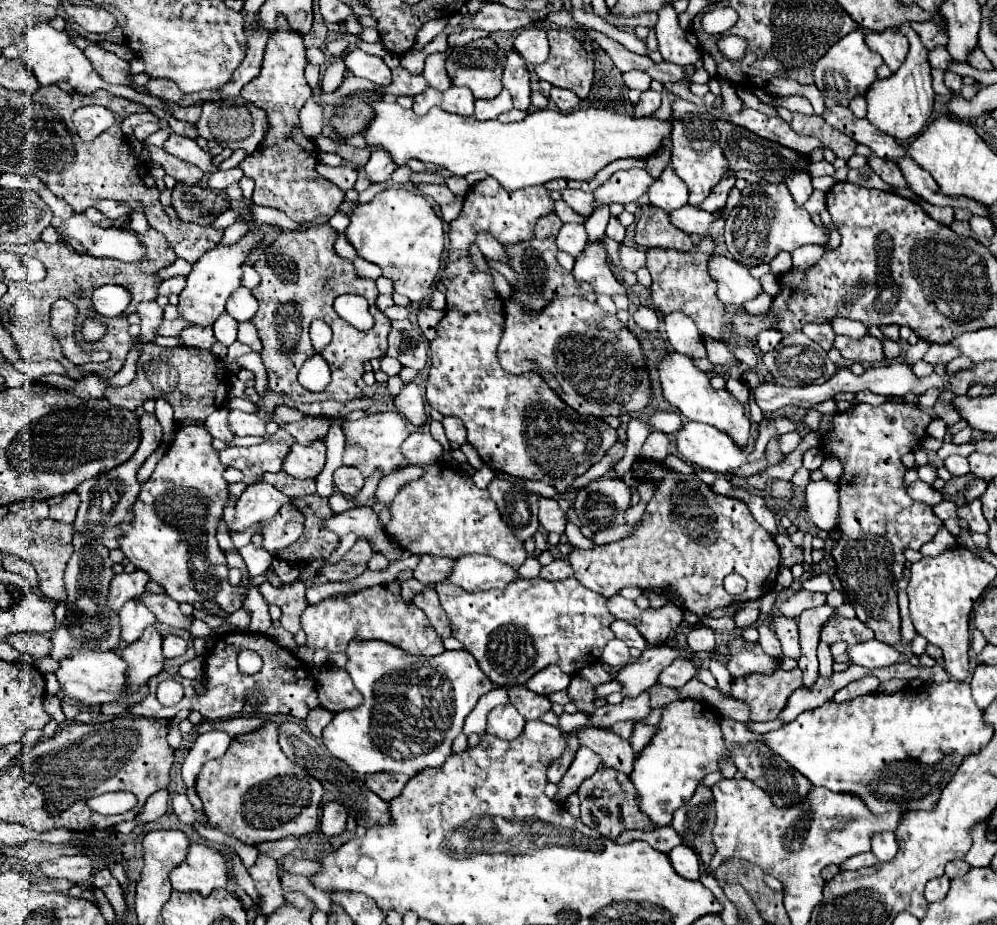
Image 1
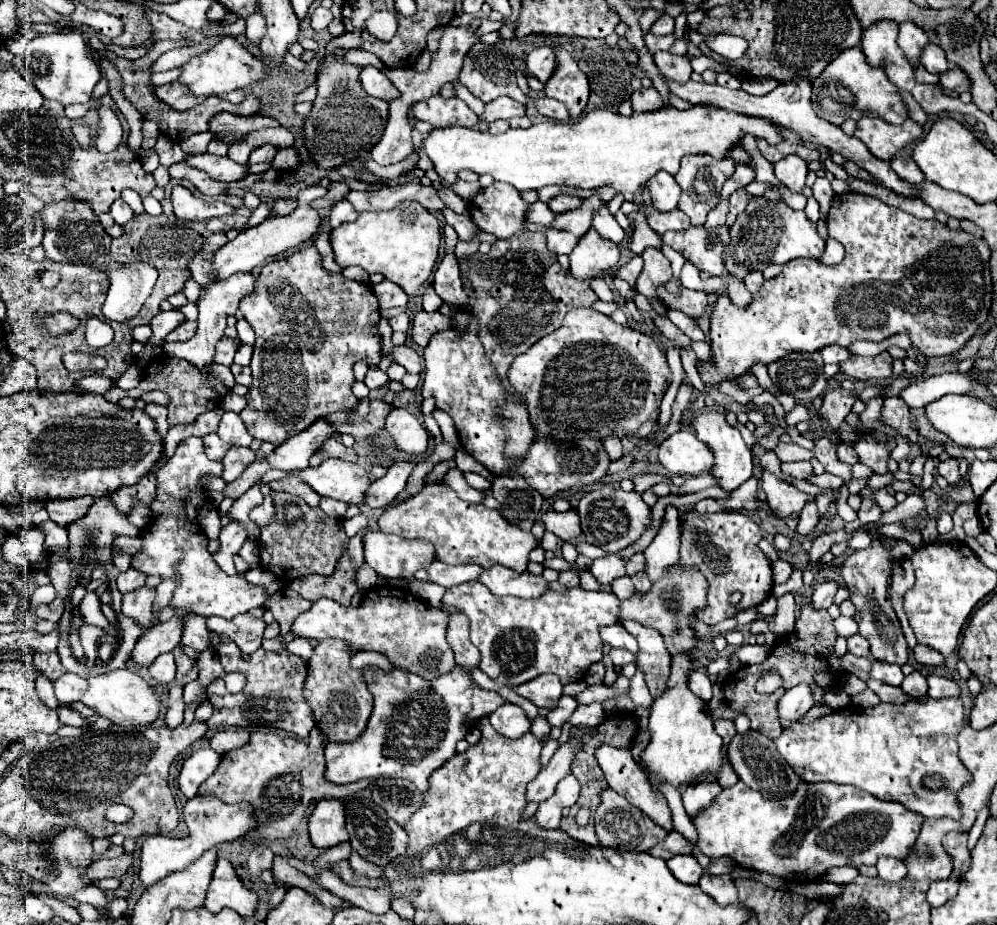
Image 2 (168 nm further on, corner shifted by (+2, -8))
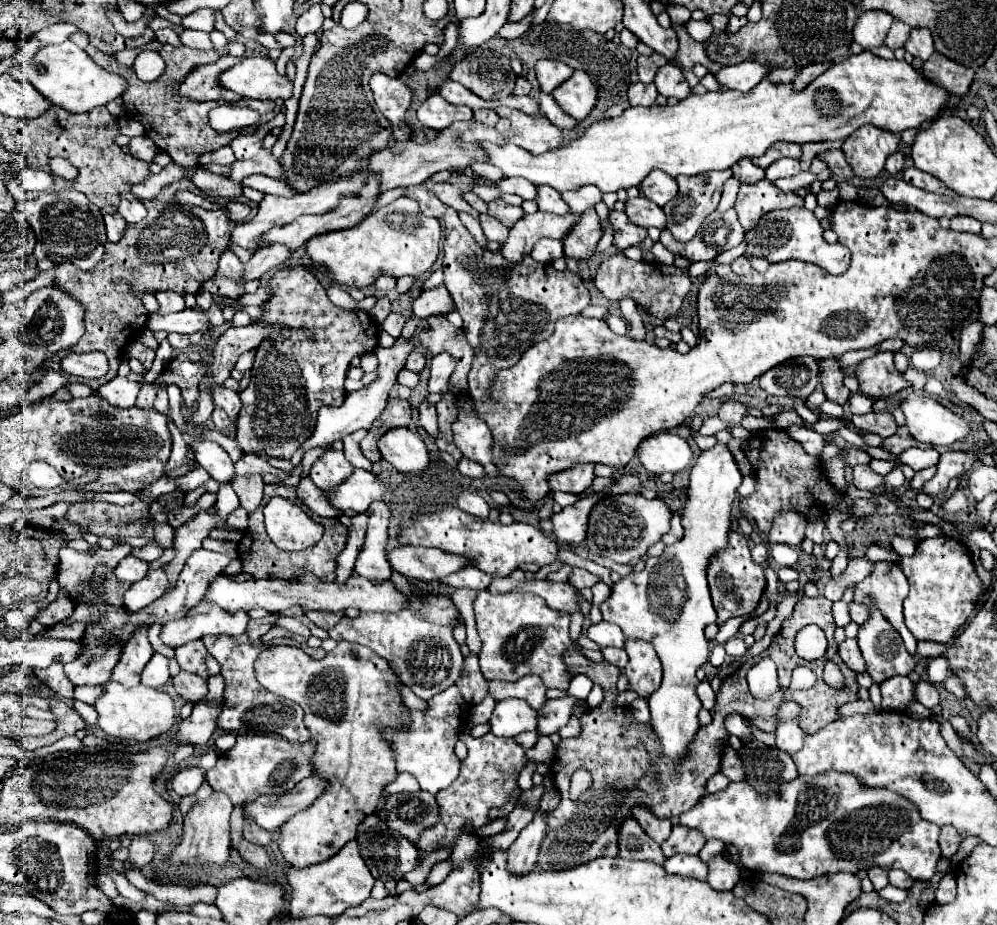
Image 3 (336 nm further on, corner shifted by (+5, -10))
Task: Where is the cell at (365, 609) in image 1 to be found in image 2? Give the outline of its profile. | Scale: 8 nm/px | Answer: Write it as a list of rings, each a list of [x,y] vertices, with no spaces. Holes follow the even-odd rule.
[[[382,585],[374,587],[360,607],[342,607],[330,599],[314,601],[312,609],[294,621],[292,631],[300,637],[316,641],[330,637],[344,639],[360,651],[382,653],[394,667],[432,681],[432,677],[450,673],[456,667],[452,647],[446,641],[444,625],[448,625],[448,613],[444,613],[440,607],[428,605],[406,589]]]

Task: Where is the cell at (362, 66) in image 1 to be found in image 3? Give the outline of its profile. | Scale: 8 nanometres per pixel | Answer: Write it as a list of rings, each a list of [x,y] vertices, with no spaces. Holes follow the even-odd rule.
[[[375,73],[369,81],[379,111],[391,121],[391,133],[395,139],[411,139],[411,127],[405,121],[405,113],[411,103],[409,87],[403,87],[399,79]]]

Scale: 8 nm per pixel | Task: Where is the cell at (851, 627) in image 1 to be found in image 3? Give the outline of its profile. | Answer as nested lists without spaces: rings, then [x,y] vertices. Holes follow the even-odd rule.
[[[845,639],[841,645],[839,645],[839,655],[841,659],[853,669],[853,671],[865,671],[865,661],[863,661],[863,655],[859,651],[859,645],[855,639]]]

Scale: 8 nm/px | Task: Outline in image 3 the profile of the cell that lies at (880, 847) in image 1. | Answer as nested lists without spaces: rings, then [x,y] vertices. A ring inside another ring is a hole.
[[[889,869],[887,875],[889,875],[889,883],[899,889],[909,889],[913,885],[913,879],[909,879],[909,875],[905,875],[905,871],[901,869]]]

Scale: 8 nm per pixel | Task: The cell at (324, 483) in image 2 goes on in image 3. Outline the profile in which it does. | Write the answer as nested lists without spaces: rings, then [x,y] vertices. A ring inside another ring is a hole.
[[[355,469],[353,475],[337,485],[337,489],[325,491],[325,497],[335,509],[353,509],[355,513],[365,513],[369,509],[369,503],[383,499],[383,495],[385,483],[365,469]]]

